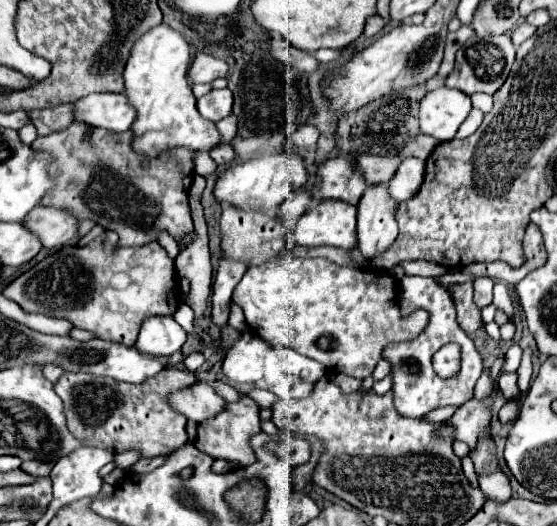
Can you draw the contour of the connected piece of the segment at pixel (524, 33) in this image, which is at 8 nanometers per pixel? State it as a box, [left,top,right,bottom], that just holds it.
[512,22,536,46]

